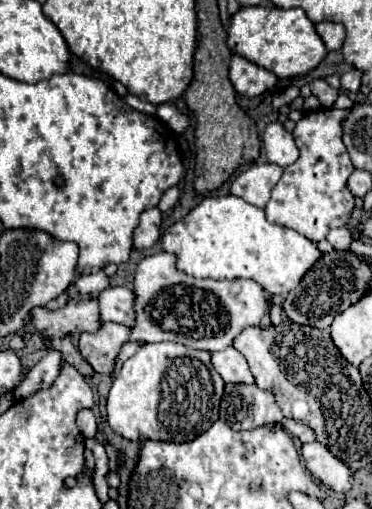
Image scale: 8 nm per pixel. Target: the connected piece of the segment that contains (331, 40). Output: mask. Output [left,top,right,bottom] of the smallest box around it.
[315,20,345,50]

